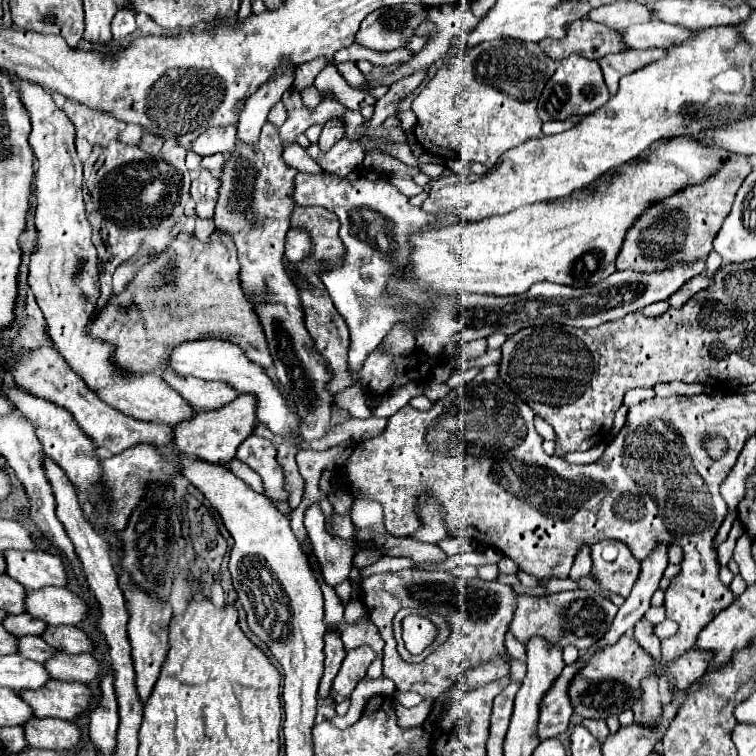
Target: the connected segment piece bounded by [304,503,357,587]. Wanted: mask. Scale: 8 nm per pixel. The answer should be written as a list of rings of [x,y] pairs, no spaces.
[[[314,503],[310,509],[306,509],[304,525],[308,531],[308,537],[314,545],[314,553],[320,561],[324,581],[335,587],[348,579],[351,571],[351,556],[355,554],[357,545],[354,541],[345,539],[332,539],[324,531],[324,515],[318,503]]]

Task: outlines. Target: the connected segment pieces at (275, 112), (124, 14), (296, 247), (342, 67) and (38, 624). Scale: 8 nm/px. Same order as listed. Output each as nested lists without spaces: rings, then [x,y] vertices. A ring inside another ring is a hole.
[[[280,101],[272,111],[270,111],[270,117],[268,117],[268,121],[270,123],[274,123],[276,127],[280,127],[284,121],[286,121],[286,117],[288,117],[288,113],[286,113],[286,107],[284,107],[284,103]]]
[[[126,7],[118,9],[118,13],[112,19],[112,37],[114,39],[124,39],[132,31],[136,31],[134,13],[130,9],[126,9]]]
[[[288,231],[286,235],[286,259],[292,263],[302,261],[310,251],[310,239],[304,231]]]
[[[352,61],[340,63],[340,65],[338,65],[338,71],[340,71],[340,75],[346,79],[346,83],[352,85],[352,87],[360,87],[360,85],[364,85],[364,81],[366,81],[364,73],[362,73],[362,71],[356,67],[356,63],[352,63]]]
[[[24,613],[24,615],[10,615],[8,619],[4,619],[4,629],[12,631],[16,637],[24,637],[24,635],[36,635],[40,637],[46,631],[46,623]]]

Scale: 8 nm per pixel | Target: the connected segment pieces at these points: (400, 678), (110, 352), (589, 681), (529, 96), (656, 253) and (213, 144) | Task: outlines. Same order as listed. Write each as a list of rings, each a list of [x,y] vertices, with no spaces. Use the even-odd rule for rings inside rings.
[[[402,569],[402,571],[386,571],[386,573],[374,573],[362,581],[362,599],[366,609],[370,609],[370,619],[378,627],[382,639],[386,641],[384,647],[384,677],[392,679],[398,691],[416,691],[424,699],[438,699],[460,673],[464,673],[468,667],[476,667],[482,661],[494,659],[494,657],[506,657],[508,651],[504,647],[504,633],[508,631],[508,625],[516,611],[516,593],[510,585],[504,583],[488,583],[482,579],[458,579],[448,571],[422,571],[422,569]],[[426,601],[426,609],[434,609],[436,613],[444,615],[446,621],[452,627],[452,635],[446,643],[442,643],[432,655],[428,655],[422,663],[412,665],[400,659],[396,651],[396,641],[392,637],[392,617],[402,607],[420,607]]]
[[[12,77],[18,85],[18,91],[22,95],[22,103],[26,105],[30,119],[32,119],[32,131],[30,131],[30,145],[34,149],[34,155],[40,163],[38,177],[36,177],[36,213],[34,213],[34,223],[36,223],[36,245],[34,253],[30,255],[30,273],[28,273],[28,285],[36,297],[38,307],[44,313],[46,325],[48,325],[48,335],[52,337],[58,353],[66,359],[66,363],[88,383],[88,387],[108,405],[114,409],[122,411],[124,415],[136,417],[140,421],[154,421],[154,423],[166,423],[166,425],[176,425],[184,419],[190,419],[194,415],[192,407],[172,391],[164,379],[156,373],[146,373],[146,375],[130,375],[126,371],[120,371],[118,365],[112,361],[114,357],[114,345],[94,339],[88,333],[88,325],[92,323],[94,311],[98,309],[98,297],[100,297],[100,283],[98,283],[98,255],[96,247],[92,245],[92,227],[86,219],[86,209],[84,209],[84,199],[82,199],[82,161],[76,155],[74,147],[74,125],[66,117],[62,109],[56,107],[52,95],[44,91],[42,87],[36,87],[34,83],[24,83],[22,79]]]
[[[624,633],[614,645],[608,645],[600,651],[596,651],[584,667],[572,677],[568,685],[568,697],[574,707],[574,711],[584,717],[584,719],[606,719],[608,715],[620,715],[622,711],[630,709],[642,695],[640,683],[646,679],[650,673],[654,673],[658,663],[650,653],[646,653],[632,633]],[[612,687],[612,689],[608,689]],[[624,687],[624,689],[616,689]]]
[[[500,39],[500,43],[480,43],[462,55],[454,55],[438,73],[426,83],[420,95],[412,103],[412,111],[418,117],[414,135],[422,149],[440,159],[478,161],[492,169],[500,155],[528,139],[540,135],[542,121],[536,115],[536,103],[544,85],[556,71],[556,61],[540,51],[538,43],[520,43],[518,39]]]
[[[748,157],[728,159],[728,163],[722,163],[722,169],[706,183],[690,187],[688,191],[680,191],[680,195],[672,195],[662,203],[652,205],[628,231],[616,267],[620,271],[662,271],[672,263],[708,255],[712,241],[720,231],[726,215],[730,213],[734,197],[750,171],[752,165]]]
[[[220,127],[216,131],[206,131],[192,143],[192,151],[206,157],[214,153],[230,153],[236,145],[236,127]]]

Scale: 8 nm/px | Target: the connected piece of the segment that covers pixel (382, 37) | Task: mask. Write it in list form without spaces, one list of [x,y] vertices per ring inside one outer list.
[[[400,5],[388,7],[388,11],[376,11],[376,15],[368,15],[356,33],[356,43],[374,49],[374,51],[394,51],[398,47],[406,47],[414,35],[414,29],[428,17],[428,9],[422,5]]]

